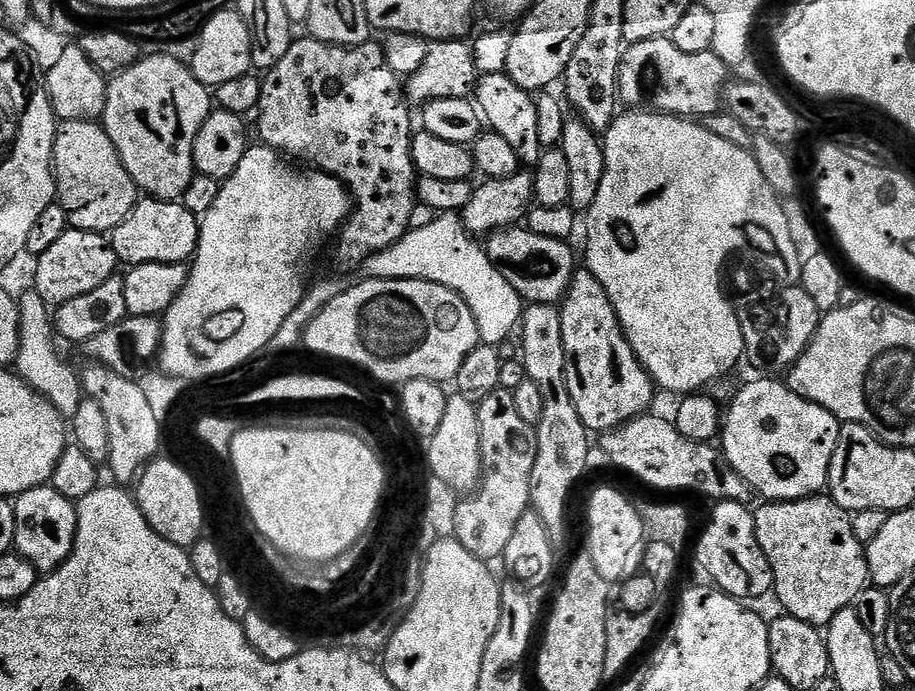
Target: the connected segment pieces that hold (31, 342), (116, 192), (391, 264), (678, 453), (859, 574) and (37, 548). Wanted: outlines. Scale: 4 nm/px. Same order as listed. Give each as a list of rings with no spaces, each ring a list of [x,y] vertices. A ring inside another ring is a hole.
[[[28,290],[24,297],[21,295],[18,303],[20,306],[20,345],[14,365],[15,371],[20,379],[26,381],[34,391],[40,392],[47,398],[60,411],[61,416],[71,418],[78,410],[82,399],[80,378],[77,369],[72,369],[60,357],[60,352],[56,349],[54,316],[50,311],[50,305],[35,290]]]
[[[61,120],[52,147],[56,200],[66,210],[68,223],[78,230],[110,234],[134,210],[138,189],[121,162],[106,130],[91,120]]]
[[[417,203],[414,214],[410,214],[410,228],[407,234],[398,242],[394,242],[394,246],[390,246],[384,252],[377,252],[369,260],[364,261],[362,268],[363,271],[368,271],[365,273],[374,280],[425,280],[454,290],[454,294],[458,294],[462,302],[470,306],[474,314],[474,322],[480,331],[481,341],[500,346],[511,332],[513,335],[519,329],[526,304],[514,290],[514,286],[510,286],[510,282],[502,278],[494,262],[490,262],[487,251],[481,245],[479,248],[475,243],[479,244],[472,233],[465,230],[463,219],[457,213],[442,212],[438,215],[430,206]]]
[[[652,415],[637,416],[621,428],[603,433],[604,452],[614,467],[664,492],[701,492],[704,496],[713,496],[716,502],[733,500],[739,504],[748,504],[753,499],[751,486],[728,464],[719,447],[686,438],[671,419]]]
[[[817,494],[810,496],[806,499],[800,500],[785,500],[783,502],[764,502],[761,503],[760,508],[753,511],[755,518],[755,537],[758,538],[758,544],[762,547],[762,552],[766,554],[767,560],[770,562],[772,581],[773,581],[773,595],[777,596],[781,608],[787,615],[794,618],[799,618],[802,622],[809,622],[819,628],[826,628],[839,610],[851,607],[861,591],[869,585],[869,566],[866,555],[865,545],[858,542],[858,538],[854,536],[853,524],[851,513],[845,511],[844,508],[834,503],[832,498],[824,495]]]
[[[51,486],[31,488],[21,492],[19,496],[15,497],[14,503],[16,506],[16,521],[18,522],[15,551],[25,556],[36,568],[37,573],[53,572],[55,568],[62,566],[62,562],[66,562],[66,558],[72,552],[74,538],[78,535],[77,505],[71,500],[62,498],[62,494],[55,492]]]

